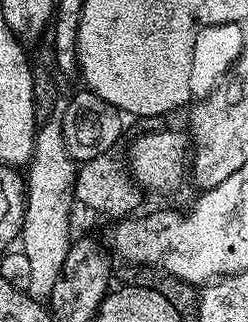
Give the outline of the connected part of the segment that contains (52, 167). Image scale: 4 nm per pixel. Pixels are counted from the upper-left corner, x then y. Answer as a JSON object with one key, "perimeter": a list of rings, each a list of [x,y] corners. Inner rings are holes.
{"perimeter":[[[56,114],[49,122],[38,125],[35,145],[25,172],[27,208],[23,212],[21,250],[29,258],[30,295],[50,297],[53,286],[73,243],[71,236],[71,204],[75,199],[77,162],[69,154],[63,137],[63,117]],[[31,168],[31,169],[30,169]],[[23,240],[23,244],[22,244]]]}

